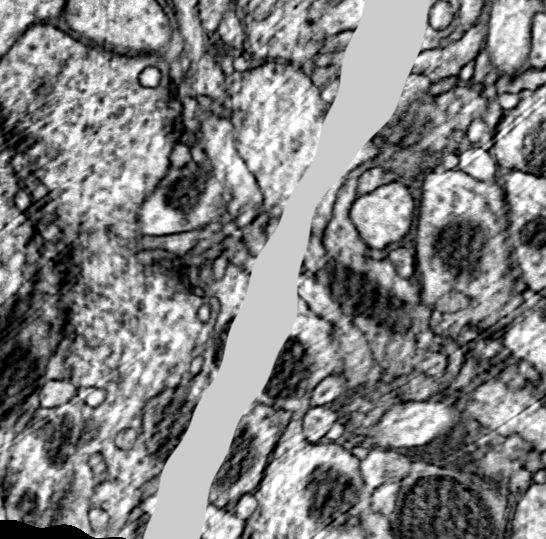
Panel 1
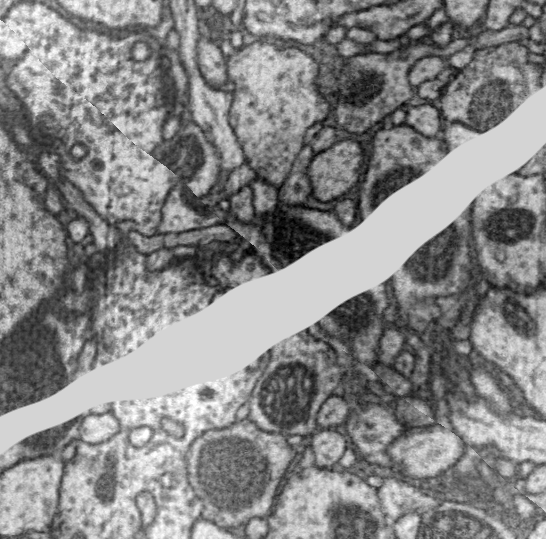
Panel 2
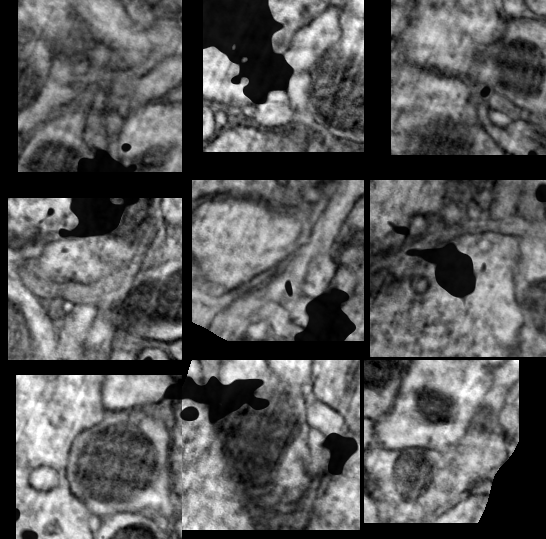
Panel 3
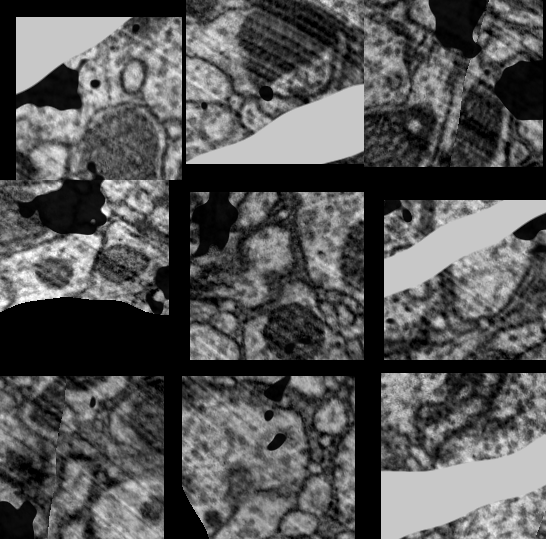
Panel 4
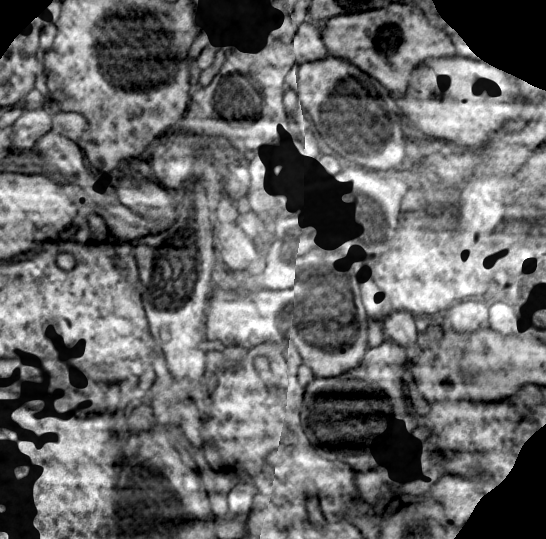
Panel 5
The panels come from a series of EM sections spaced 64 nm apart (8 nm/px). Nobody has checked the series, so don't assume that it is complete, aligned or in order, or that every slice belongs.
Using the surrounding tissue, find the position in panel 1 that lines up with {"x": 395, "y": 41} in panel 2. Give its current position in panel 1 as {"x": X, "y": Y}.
{"x": 445, "y": 83}

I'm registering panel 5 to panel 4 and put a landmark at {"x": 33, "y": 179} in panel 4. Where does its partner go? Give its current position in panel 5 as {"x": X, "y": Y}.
{"x": 400, "y": 493}

